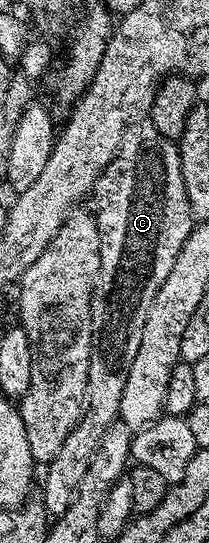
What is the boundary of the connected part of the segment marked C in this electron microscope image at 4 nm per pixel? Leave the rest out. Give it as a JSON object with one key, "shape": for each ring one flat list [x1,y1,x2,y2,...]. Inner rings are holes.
{"shape":[[139,120,128,126,119,145,119,151,115,153,113,160,104,168,101,176,95,182,94,198,93,213,95,223,99,226,99,275,95,278,95,291,91,293,91,363,89,364,89,380,87,381,87,401,83,407,83,415,80,416,79,422,69,432,69,436,65,439,65,444,61,444,61,452,57,452,57,456,51,462,46,463,45,466,47,475,43,478,41,501,48,515,51,516,64,514,69,508,69,504,73,504,75,493,81,488,81,480,85,480,85,472,89,472,89,464,101,444,101,436,105,436,105,432,119,418,121,396,125,392,125,380,129,376,130,366,133,365,133,356,137,356,137,347,141,344,141,328,145,328,145,316,149,316,149,304,153,304,153,296,157,296,157,288,161,288,161,284,165,284,165,276,169,276,169,271,173,269,173,264,177,264,177,256,181,252,181,248,185,244,193,225,191,209,189,208,189,196,185,194,185,180,181,177,179,147,172,139,161,136,161,132,149,120]]}

